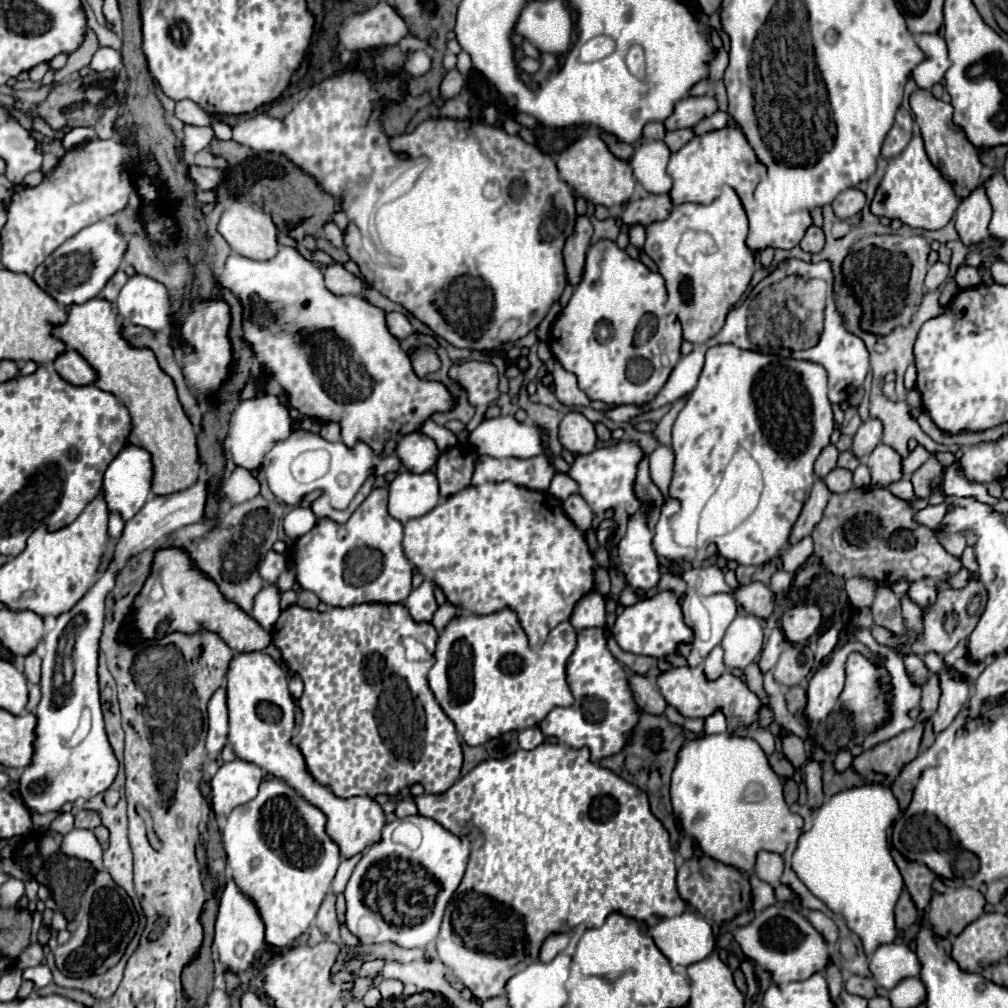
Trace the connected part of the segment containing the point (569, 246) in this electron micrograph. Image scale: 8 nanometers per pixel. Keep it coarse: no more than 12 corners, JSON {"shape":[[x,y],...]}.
{"shape":[[579,216],[567,238],[563,256],[567,280],[577,286],[583,276],[585,252],[593,226]]}

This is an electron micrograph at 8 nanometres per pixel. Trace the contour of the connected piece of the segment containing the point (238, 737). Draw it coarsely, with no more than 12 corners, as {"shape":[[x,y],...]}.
{"shape":[[265,652],[227,672],[237,758],[289,784],[325,816],[341,858],[387,824],[371,796],[339,798],[301,750],[287,674]]}

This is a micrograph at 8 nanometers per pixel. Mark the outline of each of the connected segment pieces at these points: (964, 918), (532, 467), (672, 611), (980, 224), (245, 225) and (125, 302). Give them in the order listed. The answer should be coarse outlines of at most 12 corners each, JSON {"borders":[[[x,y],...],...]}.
{"borders":[[[967,886],[933,894],[927,918],[937,936],[959,934],[985,910]],[[479,456],[471,486],[511,480],[547,492],[547,456],[531,460]],[[673,592],[627,606],[611,628],[631,654],[663,658],[687,640]],[[979,184],[961,198],[955,228],[963,244],[989,238],[991,202]],[[233,202],[217,224],[229,248],[251,260],[275,256],[277,228],[253,204]],[[137,274],[121,288],[125,322],[159,332],[171,298],[163,284]]]}

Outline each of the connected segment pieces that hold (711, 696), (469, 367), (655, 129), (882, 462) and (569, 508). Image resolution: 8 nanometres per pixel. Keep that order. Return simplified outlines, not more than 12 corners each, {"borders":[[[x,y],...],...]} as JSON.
{"borders":[[[669,668],[657,686],[685,718],[717,708],[751,724],[761,700],[731,672]],[[491,362],[453,364],[449,378],[467,390],[475,415],[471,433],[487,406],[499,398],[499,376]],[[663,122],[647,124],[643,140],[661,140],[665,136]],[[877,444],[865,464],[875,486],[903,478],[901,458]],[[579,494],[563,502],[567,518],[587,534],[593,512]]]}

